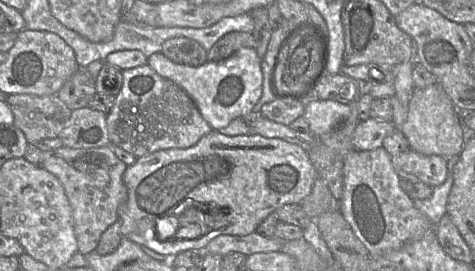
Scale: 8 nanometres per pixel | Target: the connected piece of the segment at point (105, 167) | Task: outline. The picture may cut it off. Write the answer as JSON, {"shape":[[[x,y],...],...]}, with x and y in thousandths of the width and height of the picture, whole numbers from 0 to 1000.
{"shape":[[[131,539],[118,554],[91,561],[91,598],[91,620],[114,642],[137,697],[152,771],[164,930],[175,941],[198,930],[213,867],[253,808],[255,760],[267,734],[267,697],[259,668],[259,646],[269,613],[227,539],[168,550]]]}

